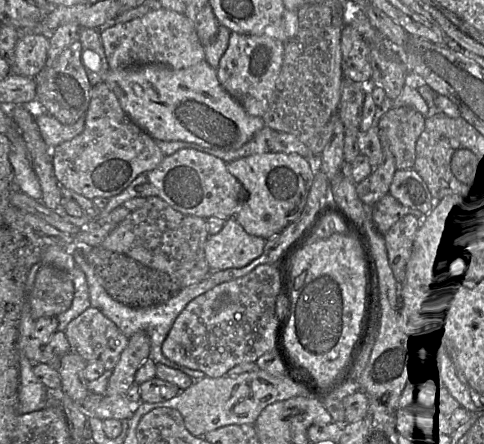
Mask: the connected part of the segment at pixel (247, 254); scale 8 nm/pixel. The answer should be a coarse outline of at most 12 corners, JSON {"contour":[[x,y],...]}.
{"contour":[[234,217],[209,235],[211,271],[242,268],[266,240],[249,235]]}

